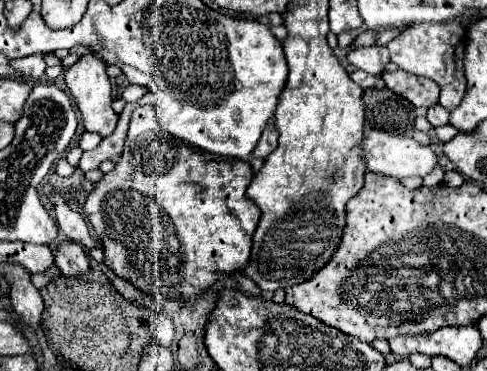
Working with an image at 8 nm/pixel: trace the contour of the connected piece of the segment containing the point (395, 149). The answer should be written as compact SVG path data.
M372 129L368 131L368 135L364 135L360 149L362 149L362 159L366 161L368 171L384 175L384 177L392 177L392 179L404 179L410 175L424 177L438 163L438 157L432 153L430 147L416 143L410 137L396 137L386 131L378 131L378 129Z

